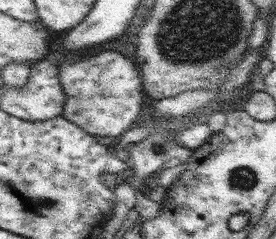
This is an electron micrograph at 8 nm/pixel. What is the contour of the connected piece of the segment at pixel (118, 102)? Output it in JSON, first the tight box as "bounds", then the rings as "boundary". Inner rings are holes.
{"bounds":[57,50,144,140],"boundary":[[[103,50],[94,56],[87,56],[75,62],[66,62],[64,57],[57,61],[61,67],[58,68],[58,78],[65,90],[65,108],[62,116],[65,120],[80,126],[85,132],[99,137],[110,137],[114,140],[121,138],[126,130],[136,123],[137,116],[141,112],[143,102],[144,86],[141,72],[137,64],[117,51]]]}

